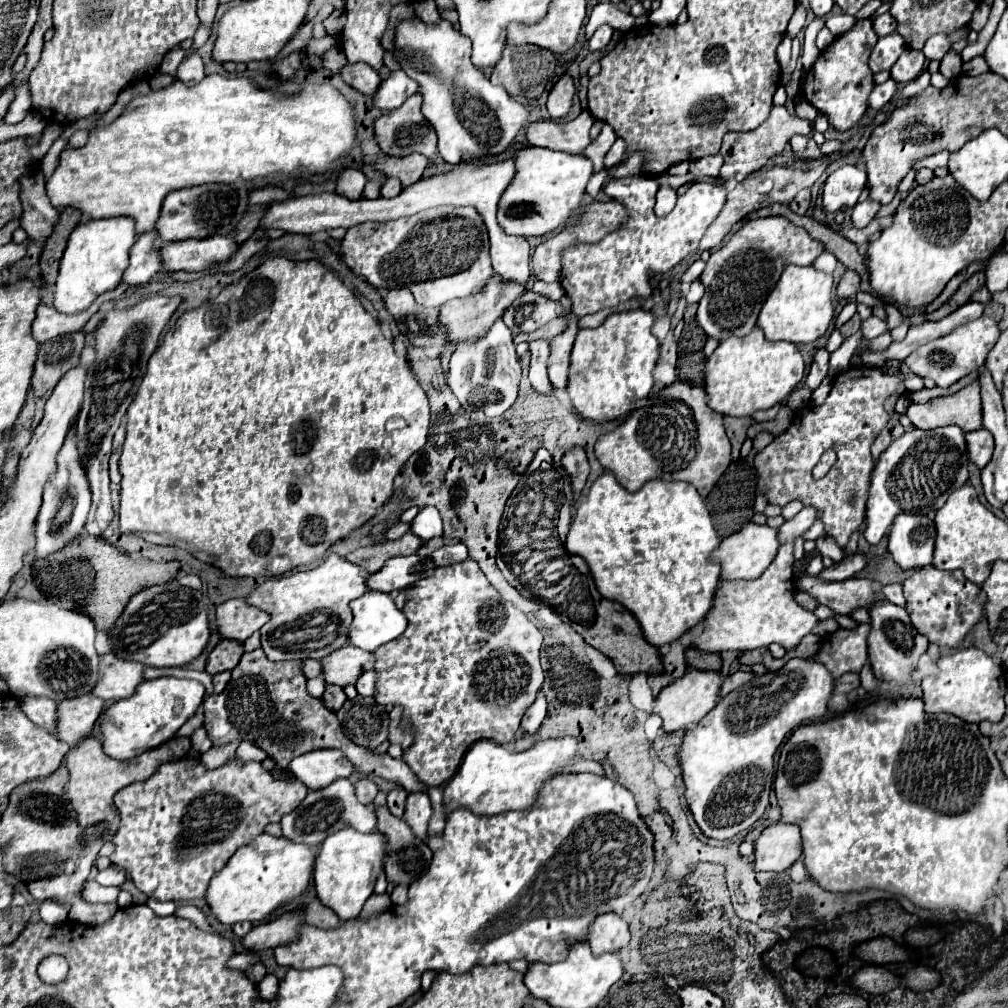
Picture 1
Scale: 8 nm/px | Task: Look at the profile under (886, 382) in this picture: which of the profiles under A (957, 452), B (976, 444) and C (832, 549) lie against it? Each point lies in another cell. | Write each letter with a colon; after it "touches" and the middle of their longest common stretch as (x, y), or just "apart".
A: touches (869, 491)
B: apart
C: touches (835, 541)

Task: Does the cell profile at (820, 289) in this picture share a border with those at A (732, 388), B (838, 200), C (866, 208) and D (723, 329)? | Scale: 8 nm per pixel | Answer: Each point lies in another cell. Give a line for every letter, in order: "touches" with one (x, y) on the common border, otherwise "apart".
A: touches (775, 340)
B: apart
C: apart
D: touches (776, 283)

